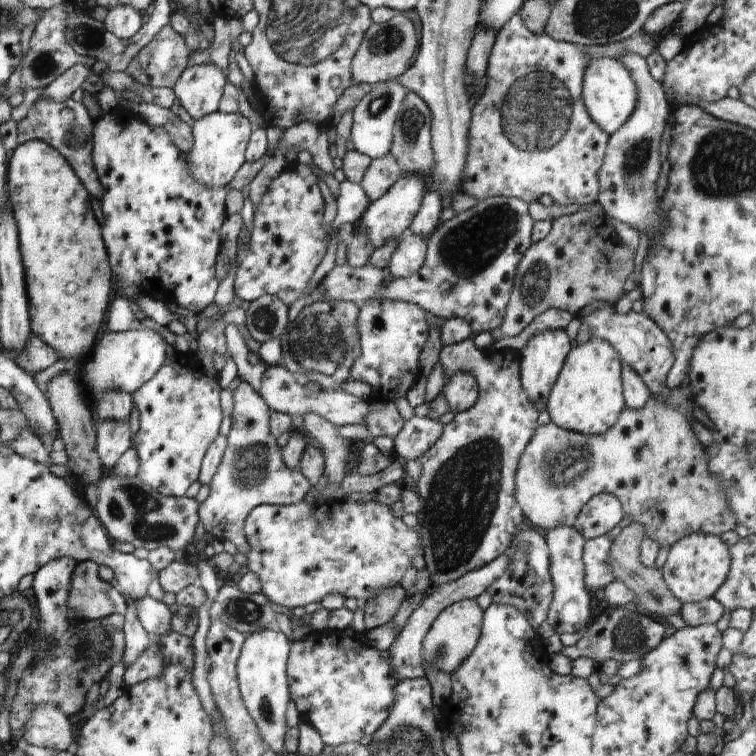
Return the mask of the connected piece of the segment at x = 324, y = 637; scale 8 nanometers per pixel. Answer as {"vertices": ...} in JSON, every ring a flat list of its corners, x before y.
{"vertices":[[335,629,312,630,308,634,308,638,292,642,291,645,291,662,288,663,288,677,290,678,292,701,296,704,296,708,300,713,300,717,306,723,309,723,319,734,324,745,342,745,347,743,358,742,361,738,368,734,376,733,384,723,387,722,395,710,397,703,397,694,395,688,399,684,399,678,396,677,395,665,392,664,392,652,388,650,377,650,372,644,364,644,353,639,353,637,343,637,340,631]]}

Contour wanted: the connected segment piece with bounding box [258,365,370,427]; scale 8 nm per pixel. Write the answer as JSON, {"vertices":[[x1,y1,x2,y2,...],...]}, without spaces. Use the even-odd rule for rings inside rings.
{"vertices":[[283,365,268,367,262,376,262,384,260,384,259,397,262,397,268,405,271,406,273,412,282,412,288,416,306,416,308,412,314,412,318,416,322,416,324,420,328,420,334,426,346,426,353,424,365,424,368,412,370,411,369,400,361,400,348,392,341,390,320,390,320,392,309,393,306,386,300,385,294,378,290,369,286,369]]}

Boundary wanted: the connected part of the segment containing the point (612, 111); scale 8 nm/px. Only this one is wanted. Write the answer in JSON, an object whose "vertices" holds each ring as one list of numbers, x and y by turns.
{"vertices":[[603,57,591,59,591,66,587,68,584,79,583,96,586,110,591,114,592,120,600,126,603,132,611,136,632,114,636,106,636,98,638,98,638,88,630,72,622,66,620,60]]}

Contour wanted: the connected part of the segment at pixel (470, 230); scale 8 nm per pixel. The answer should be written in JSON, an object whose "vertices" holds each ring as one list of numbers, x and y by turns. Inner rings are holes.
{"vertices":[[504,196,478,201,474,208,456,213,452,220,440,223,435,234,427,238,427,260,418,275,392,277,378,290,377,296,416,304,432,316,444,320,458,316,468,320,475,334,499,328,506,315,518,264,534,243,530,238,534,235,534,227,535,220,531,217,530,206,526,201]]}

